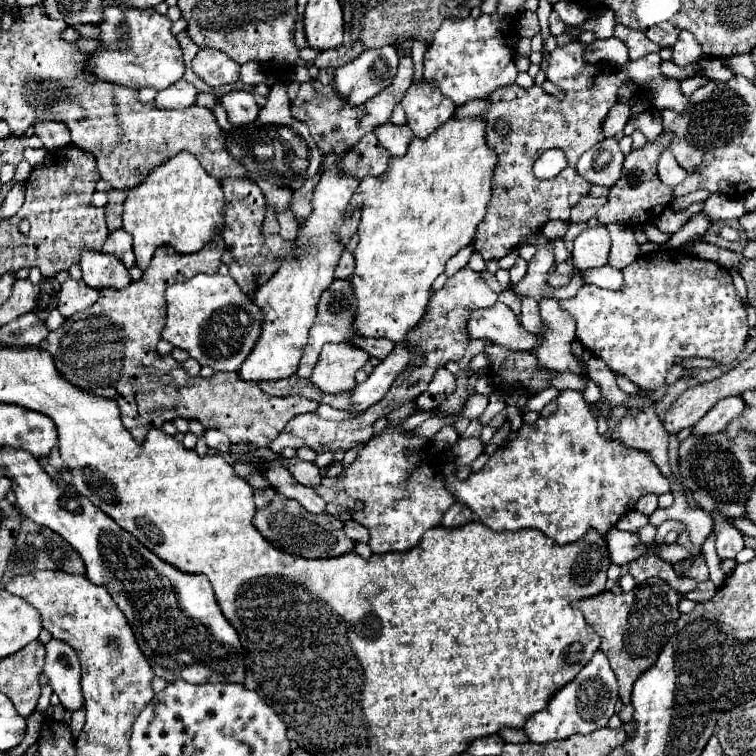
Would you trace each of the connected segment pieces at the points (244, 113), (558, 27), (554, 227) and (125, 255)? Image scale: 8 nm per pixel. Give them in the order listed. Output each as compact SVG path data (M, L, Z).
M231 90L221 96L221 104L227 110L227 118L233 126L249 124L257 118L259 106L255 104L255 98L247 90Z
M553 10L551 12L551 16L549 16L549 30L551 30L551 34L555 34L555 36L559 36L559 34L563 34L565 30L567 30L567 24L559 18L559 14Z
M551 220L551 222L547 222L547 224L541 228L541 232L543 232L549 240L563 238L565 230L567 230L567 222L557 222L557 220Z
M115 230L109 234L107 242L103 244L103 252L115 254L127 268L135 264L135 254L133 254L133 238L125 230Z

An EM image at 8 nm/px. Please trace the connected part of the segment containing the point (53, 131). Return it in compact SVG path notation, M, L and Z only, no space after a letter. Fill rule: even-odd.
M41 120L33 124L33 134L37 138L41 138L43 146L47 150L57 150L57 148L65 148L71 138L69 138L69 130L65 128L65 124L55 122L55 120Z

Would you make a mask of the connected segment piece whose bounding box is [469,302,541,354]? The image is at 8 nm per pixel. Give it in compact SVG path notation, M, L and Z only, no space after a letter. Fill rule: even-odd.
M497 302L493 308L479 308L469 314L469 338L485 338L513 352L531 354L541 344L541 338L527 332L519 324L513 310L501 302Z

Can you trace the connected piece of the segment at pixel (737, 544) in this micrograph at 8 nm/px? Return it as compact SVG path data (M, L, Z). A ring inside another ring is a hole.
M715 512L713 518L715 518L715 532L717 532L715 546L717 546L719 558L735 558L745 548L741 532L733 528L729 524L729 518L721 516L719 512Z

